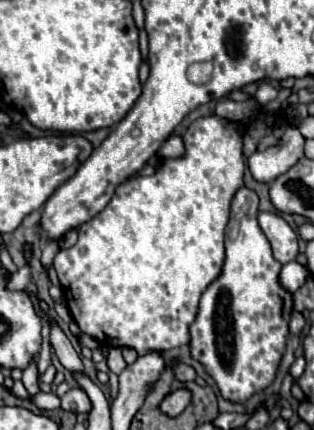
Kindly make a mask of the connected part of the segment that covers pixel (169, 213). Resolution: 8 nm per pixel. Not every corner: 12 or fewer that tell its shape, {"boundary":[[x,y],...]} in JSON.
{"boundary":[[242,124],[116,188],[58,250],[82,332],[190,344],[220,276]]}

